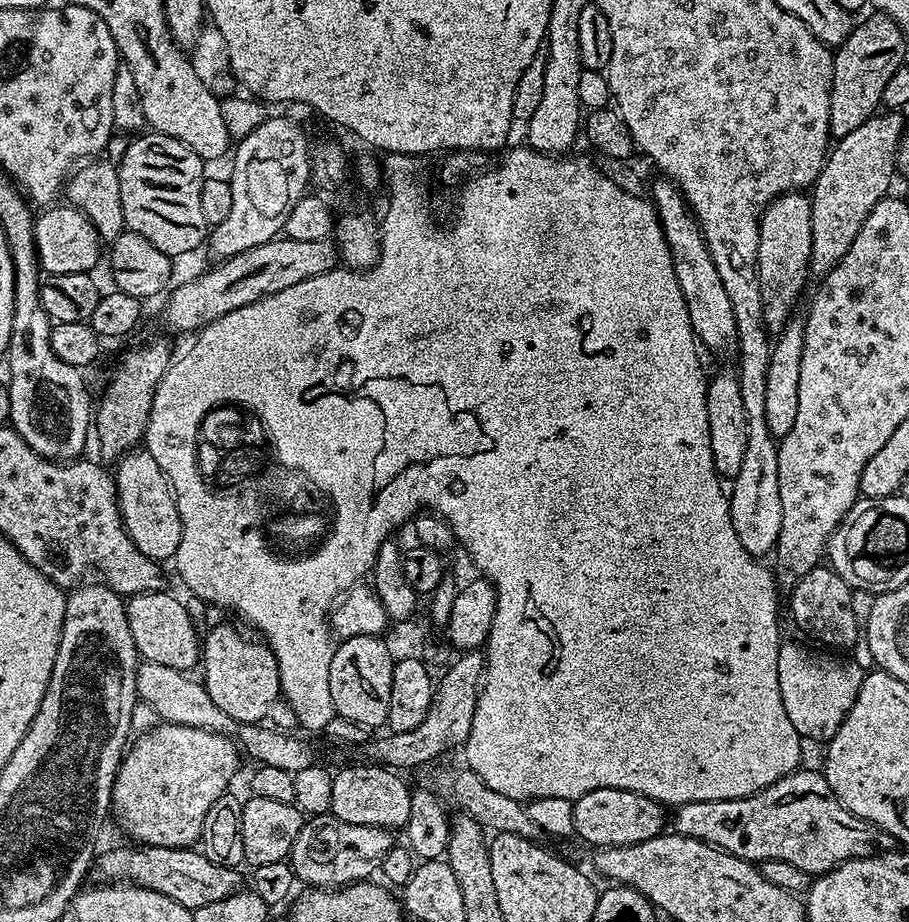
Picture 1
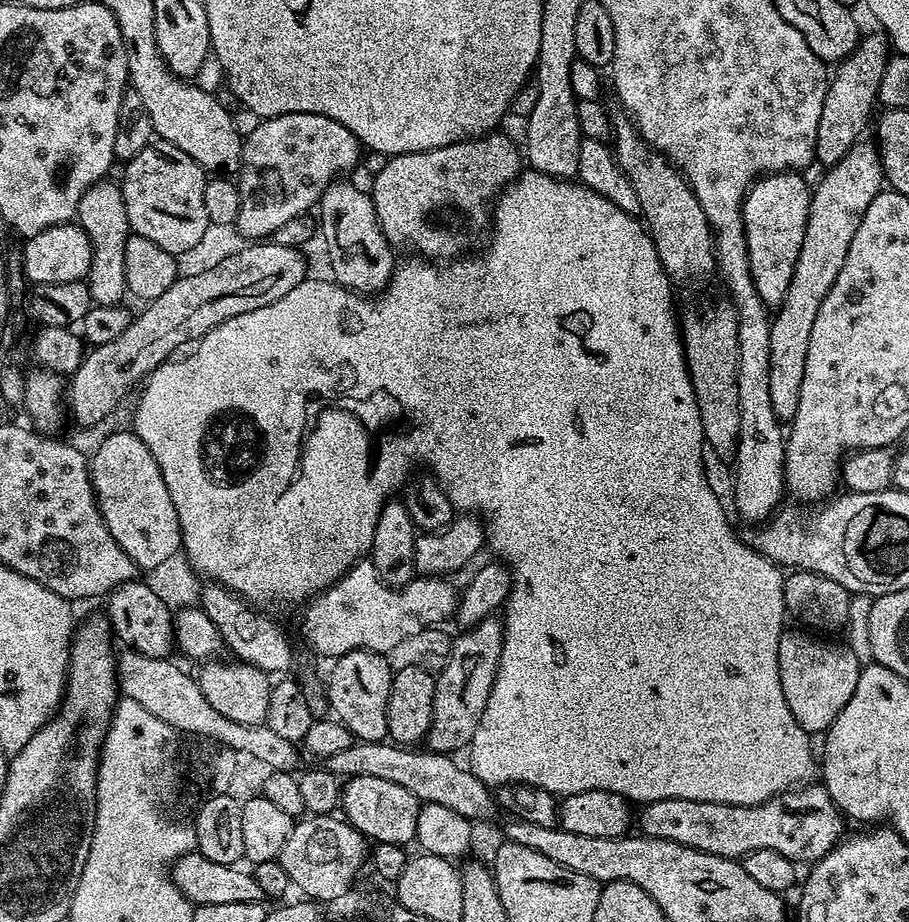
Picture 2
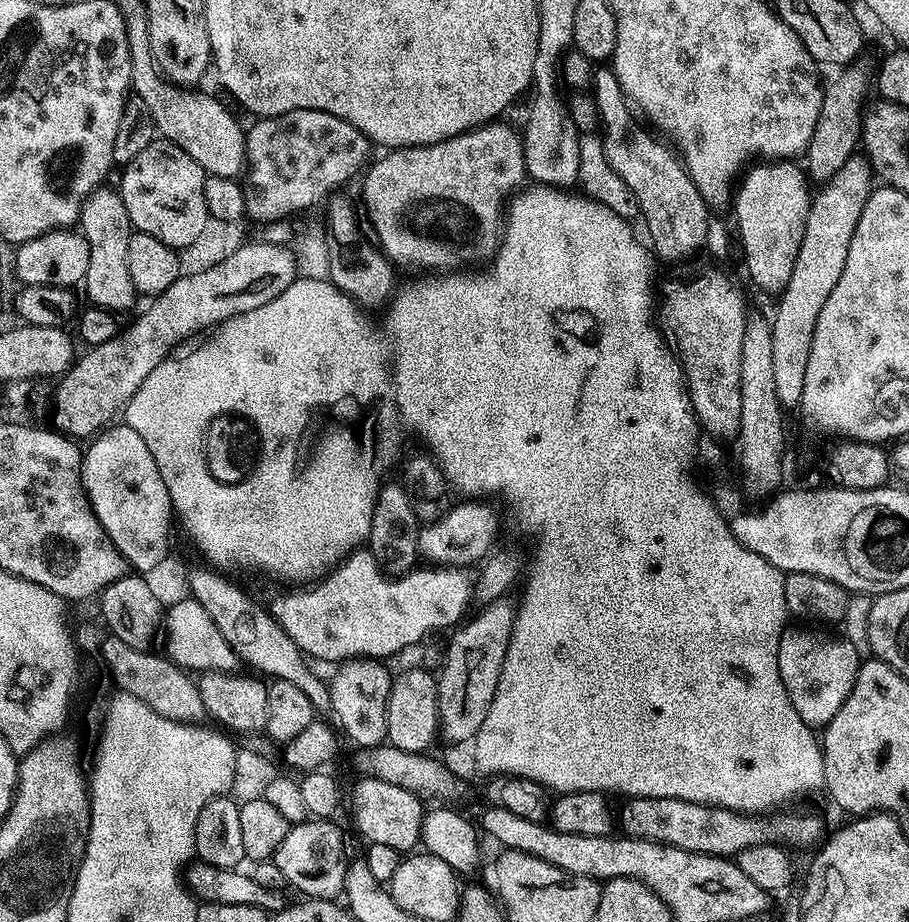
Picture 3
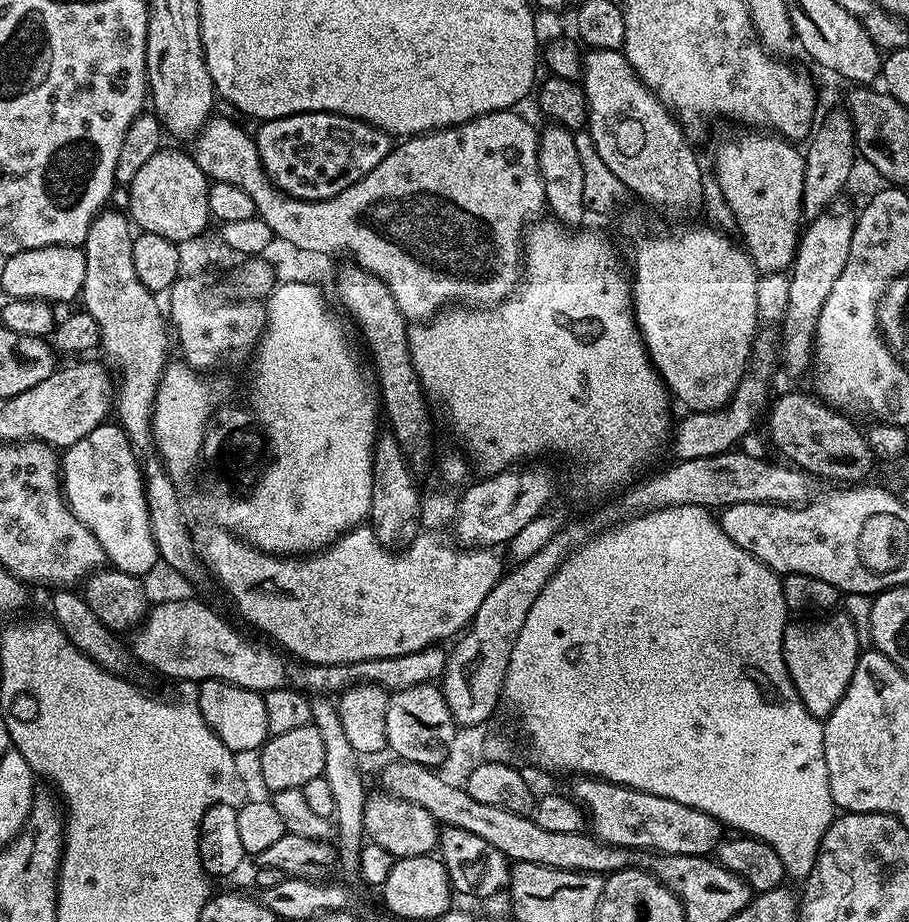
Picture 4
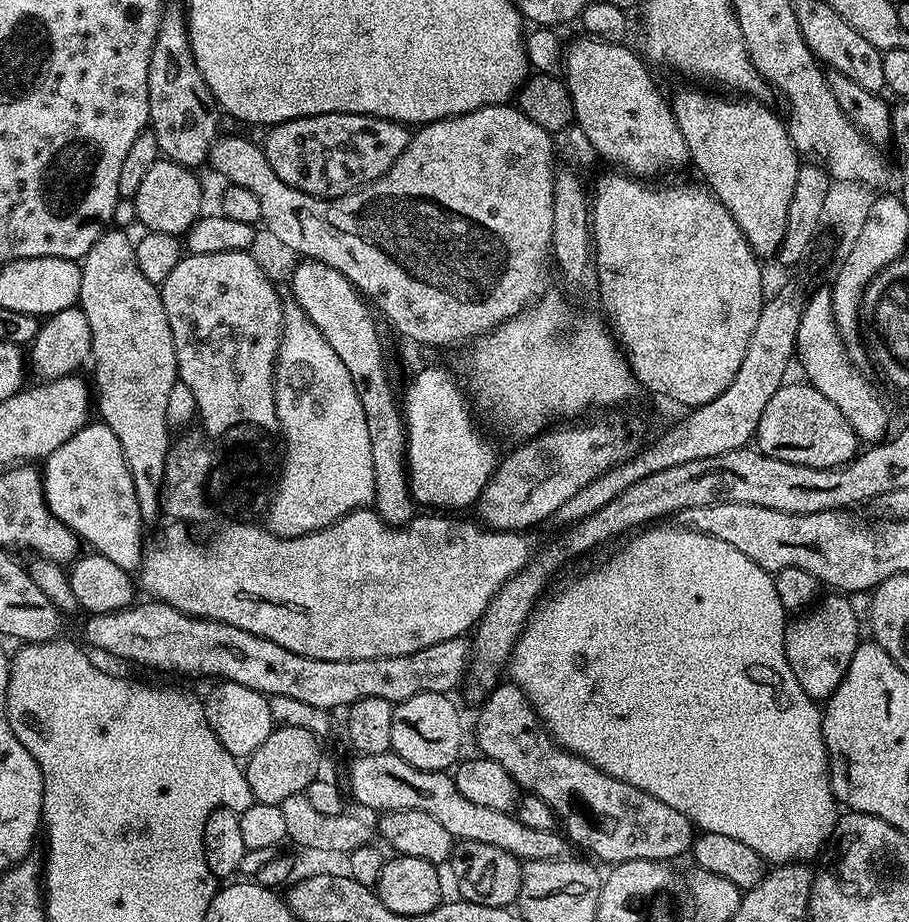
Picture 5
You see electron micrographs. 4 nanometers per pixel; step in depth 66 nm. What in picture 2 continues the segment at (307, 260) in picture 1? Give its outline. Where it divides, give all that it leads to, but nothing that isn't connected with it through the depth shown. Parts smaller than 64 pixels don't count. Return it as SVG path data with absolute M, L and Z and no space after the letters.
M252 242L244 247L248 248L240 248L237 252L236 249L229 251L228 256L218 266L213 266L202 274L177 278L174 286L166 290L166 294L147 301L145 308L148 309L141 316L137 315L132 324L126 326L126 330L122 330L119 338L114 338L114 342L95 345L85 355L78 370L71 373L66 384L66 408L71 419L73 416L84 428L92 428L95 424L102 423L119 406L136 379L139 381L147 377L159 364L165 363L173 354L179 353L181 351L179 348L183 344L191 345L200 341L210 330L214 330L222 322L238 314L246 314L250 310L270 306L270 302L278 302L282 294L294 290L294 286L301 284L309 275L308 264L304 261L304 256L300 253L303 251L299 247L291 248L275 242Z

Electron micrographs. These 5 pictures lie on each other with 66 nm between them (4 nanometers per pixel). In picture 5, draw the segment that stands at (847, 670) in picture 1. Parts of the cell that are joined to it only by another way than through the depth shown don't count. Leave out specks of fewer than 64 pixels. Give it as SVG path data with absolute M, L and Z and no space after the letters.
M828 595L811 610L797 615L793 619L796 621L793 624L791 621L784 630L786 658L794 670L796 682L805 697L813 696L820 700L816 702L827 701L834 690L838 690L846 670L850 670L850 658L854 658L854 650L862 642L862 625L854 614L854 606L850 606L848 596Z

